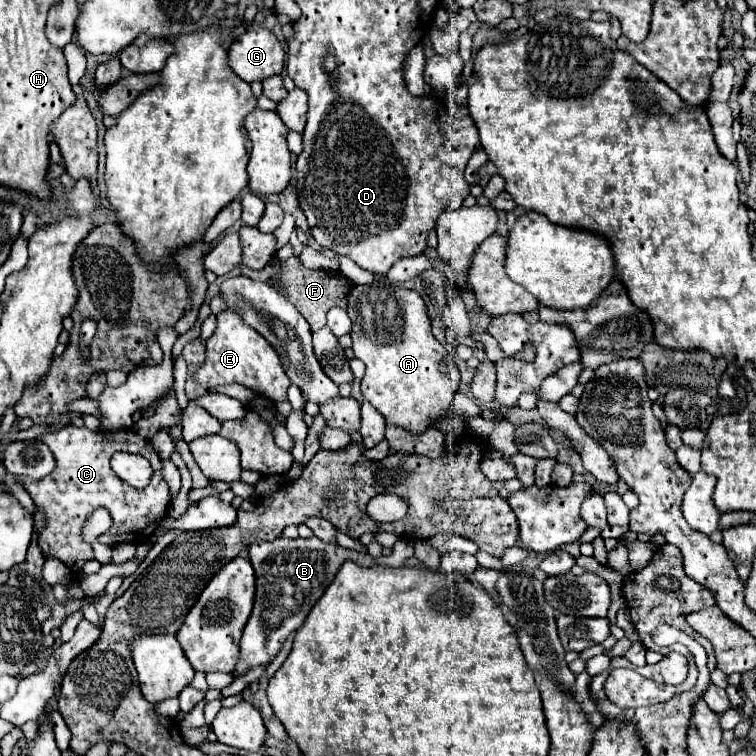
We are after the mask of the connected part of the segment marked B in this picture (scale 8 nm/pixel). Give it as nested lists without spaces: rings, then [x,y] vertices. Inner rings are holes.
[[[278,537],[276,541],[258,541],[248,547],[250,563],[256,573],[256,597],[254,609],[246,623],[242,641],[240,641],[240,657],[234,669],[234,677],[246,675],[250,669],[258,665],[268,665],[280,653],[284,641],[290,633],[294,633],[306,619],[312,605],[320,599],[326,587],[332,583],[334,575],[338,573],[340,565],[348,559],[356,561],[358,565],[388,565],[388,567],[402,567],[408,557],[414,555],[412,543],[406,539],[398,539],[390,557],[374,559],[368,553],[360,553],[354,549],[344,549],[336,543],[320,541],[318,537],[310,539],[288,539]]]

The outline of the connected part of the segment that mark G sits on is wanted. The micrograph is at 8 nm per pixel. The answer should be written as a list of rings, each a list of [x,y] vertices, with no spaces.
[[[266,27],[246,29],[228,49],[232,71],[246,83],[280,75],[284,69],[284,47]]]

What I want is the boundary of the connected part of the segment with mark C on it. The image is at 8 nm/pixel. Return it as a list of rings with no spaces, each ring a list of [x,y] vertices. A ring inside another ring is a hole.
[[[66,425],[54,433],[44,433],[40,435],[40,439],[46,441],[46,445],[50,447],[56,459],[56,469],[40,481],[28,477],[18,477],[18,481],[20,485],[24,485],[36,507],[46,517],[46,525],[38,535],[38,545],[44,557],[64,561],[78,577],[82,561],[94,557],[92,545],[80,537],[80,529],[96,507],[106,507],[114,519],[112,529],[98,537],[100,543],[116,545],[116,543],[150,541],[150,535],[168,515],[172,493],[168,483],[160,475],[160,457],[148,439],[140,437],[134,429],[110,433],[110,431],[90,431],[88,427],[74,427],[74,425]],[[116,451],[136,453],[148,459],[148,463],[154,469],[154,475],[144,489],[136,489],[126,481],[120,481],[120,477],[112,473],[110,457]]]

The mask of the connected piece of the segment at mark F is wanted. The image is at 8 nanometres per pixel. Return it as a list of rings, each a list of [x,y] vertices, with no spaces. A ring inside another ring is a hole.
[[[290,257],[288,261],[282,261],[282,265],[266,265],[260,271],[252,271],[248,267],[240,267],[240,271],[256,281],[266,283],[280,283],[286,291],[286,299],[296,305],[296,309],[302,313],[302,317],[308,321],[312,331],[318,331],[326,325],[326,313],[332,307],[348,307],[348,293],[352,291],[352,283],[348,277],[340,275],[340,271],[324,271],[324,269],[308,269],[300,263],[298,257]]]

